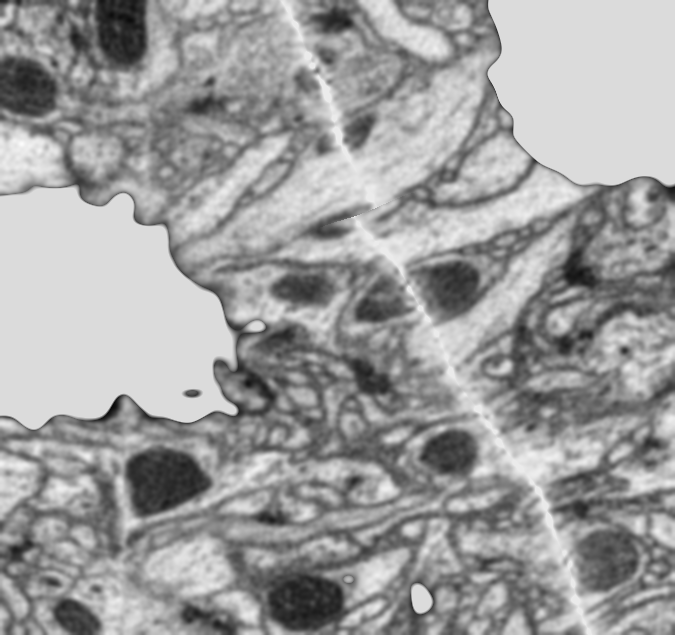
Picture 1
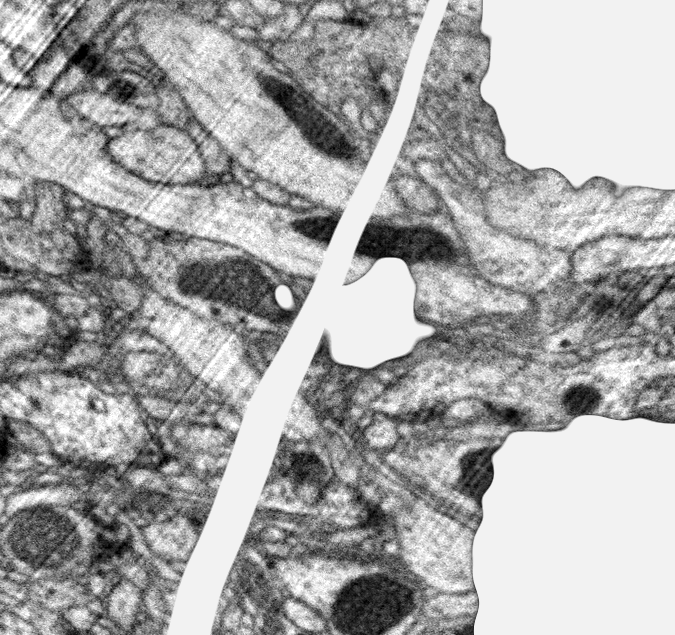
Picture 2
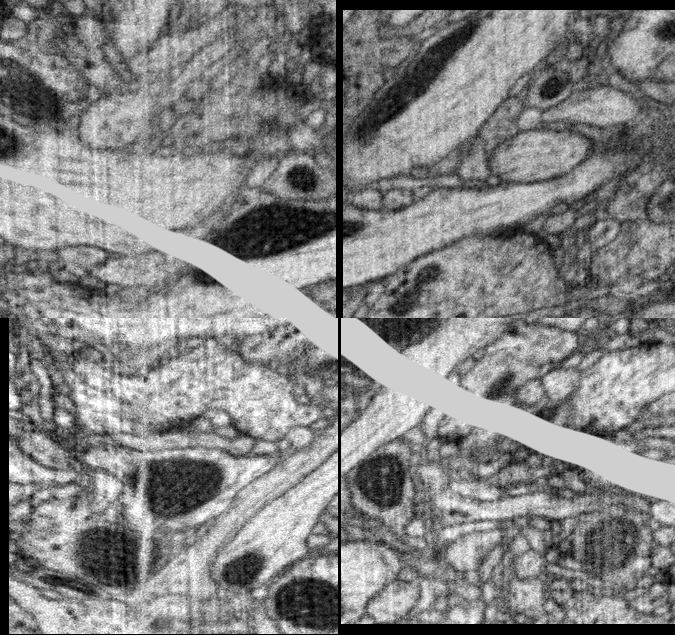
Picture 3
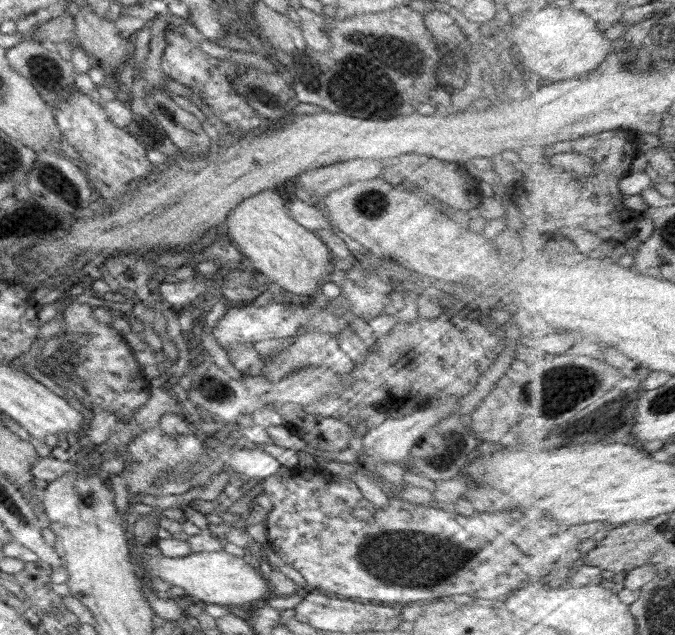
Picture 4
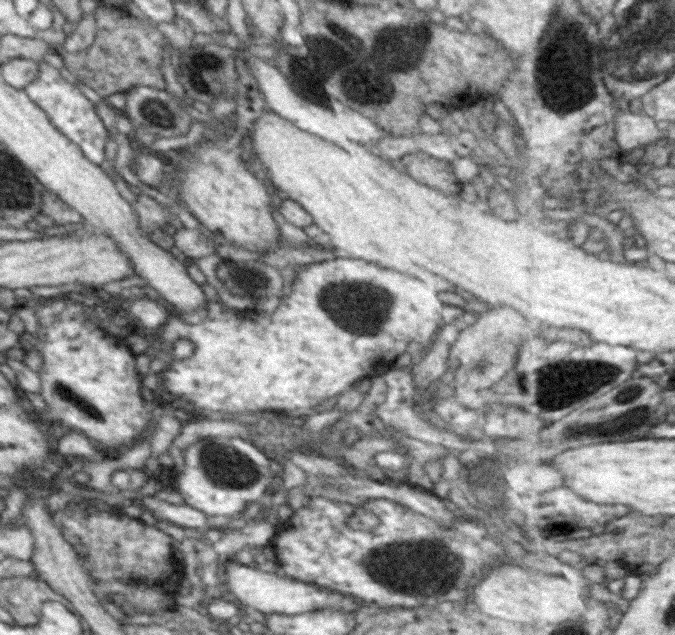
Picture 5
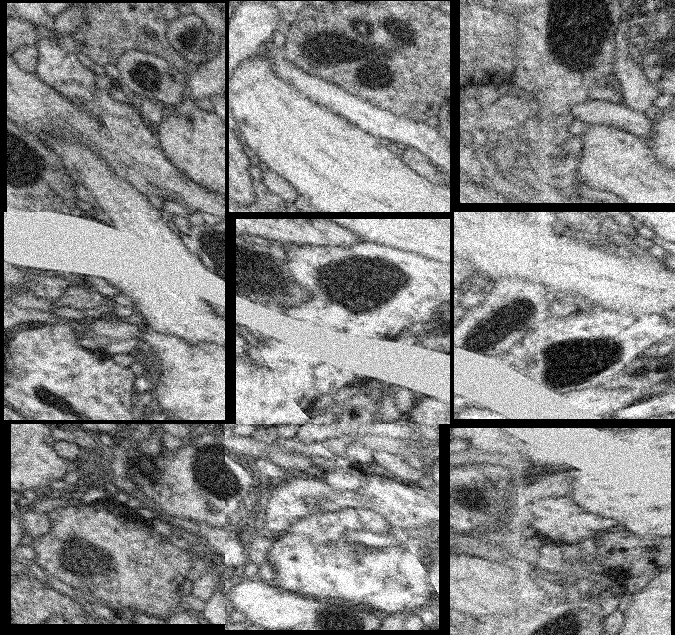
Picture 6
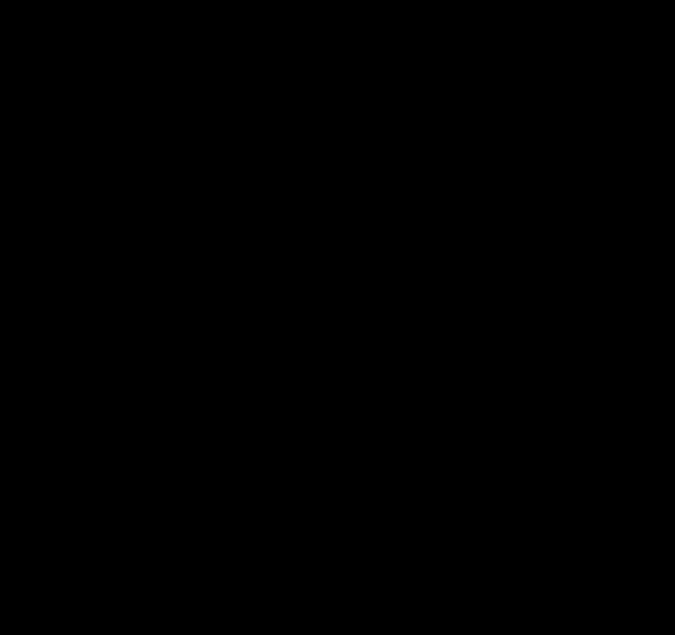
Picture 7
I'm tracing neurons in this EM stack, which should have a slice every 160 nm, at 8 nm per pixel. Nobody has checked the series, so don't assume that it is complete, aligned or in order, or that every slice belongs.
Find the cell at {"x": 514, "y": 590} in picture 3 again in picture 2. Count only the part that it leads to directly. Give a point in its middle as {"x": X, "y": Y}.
{"x": 123, "y": 602}

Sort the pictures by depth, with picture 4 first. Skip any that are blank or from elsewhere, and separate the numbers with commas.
4, 5, 6, 1, 2, 3

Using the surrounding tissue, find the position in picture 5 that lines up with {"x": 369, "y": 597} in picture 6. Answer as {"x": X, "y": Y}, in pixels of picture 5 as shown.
{"x": 383, "y": 586}

